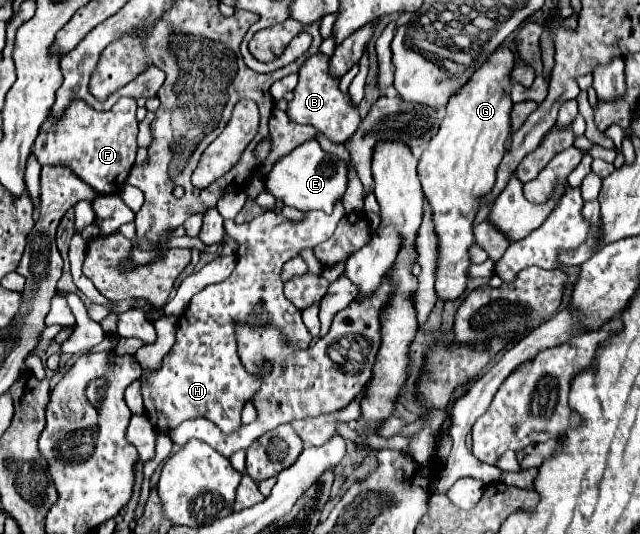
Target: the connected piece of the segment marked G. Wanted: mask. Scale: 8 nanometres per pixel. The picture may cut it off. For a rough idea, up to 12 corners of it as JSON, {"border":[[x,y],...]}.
{"border":[[514,50],[450,96],[418,178],[436,292],[468,280],[472,222],[510,138]]}

